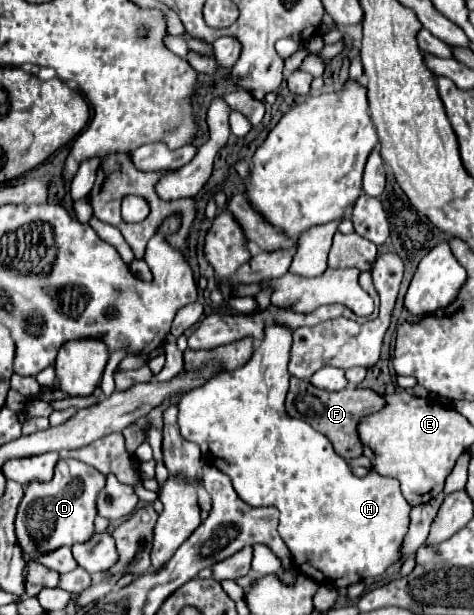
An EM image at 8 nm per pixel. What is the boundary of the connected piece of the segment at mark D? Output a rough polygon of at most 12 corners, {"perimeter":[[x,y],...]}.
{"perimeter":[[60,459],[50,483],[26,485],[20,547],[38,557],[94,533],[106,477]]}

